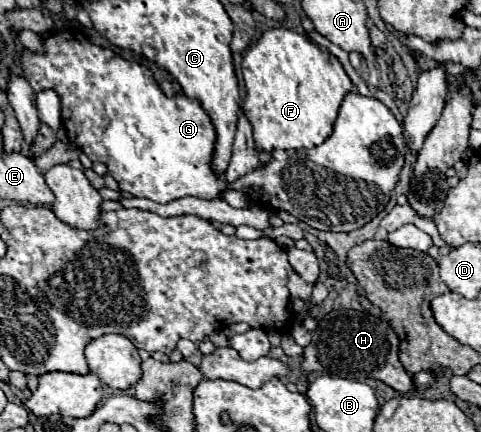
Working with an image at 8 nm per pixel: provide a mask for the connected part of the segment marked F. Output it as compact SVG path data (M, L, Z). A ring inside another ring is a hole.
M272 28L262 34L262 38L244 54L242 60L242 76L244 76L244 100L242 112L252 124L254 146L264 152L272 150L298 150L298 148L314 148L322 144L330 134L334 120L338 116L338 108L344 96L352 90L352 82L344 72L338 58L324 54L316 44L312 44L306 36L300 36L294 30Z

